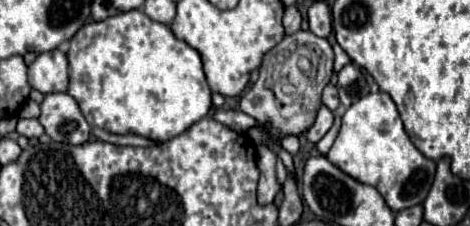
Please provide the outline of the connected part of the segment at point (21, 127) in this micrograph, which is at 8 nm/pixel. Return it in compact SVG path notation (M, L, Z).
M19 119L17 123L17 133L25 135L25 137L41 137L45 133L45 129L41 127L39 119Z

